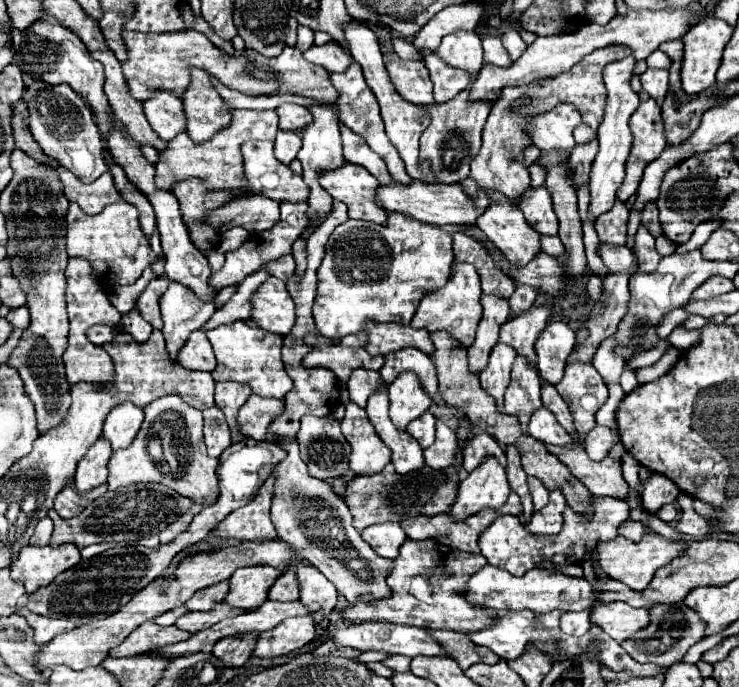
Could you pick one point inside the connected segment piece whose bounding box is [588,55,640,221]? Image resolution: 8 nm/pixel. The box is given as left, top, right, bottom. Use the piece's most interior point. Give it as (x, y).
(607, 174)

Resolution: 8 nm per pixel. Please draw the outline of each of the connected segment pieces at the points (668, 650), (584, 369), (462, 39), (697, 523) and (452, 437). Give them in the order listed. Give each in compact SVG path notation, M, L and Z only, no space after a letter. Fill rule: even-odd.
M684 603L654 605L650 609L650 625L644 631L638 631L630 639L626 639L622 647L638 663L658 663L662 667L670 667L682 661L682 657L694 643L704 639L704 631L706 631L706 625L698 619L698 613L690 611L690 607L686 607Z
M566 365L564 379L556 385L562 399L568 403L578 433L578 443L584 447L586 435L594 429L594 415L608 399L608 389L592 365Z
M456 31L454 35L446 35L434 53L450 67L462 69L470 75L478 73L484 65L482 57L472 57L470 31Z
M680 493L678 497L678 505L682 507L682 515L678 519L676 529L684 535L690 535L692 539L700 539L704 535L708 535L710 531L710 521L706 521L704 517L700 517L694 509L692 509L692 499L686 493Z
M442 421L436 423L436 441L428 449L424 449L424 461L428 467L440 471L454 463L456 453L456 433Z

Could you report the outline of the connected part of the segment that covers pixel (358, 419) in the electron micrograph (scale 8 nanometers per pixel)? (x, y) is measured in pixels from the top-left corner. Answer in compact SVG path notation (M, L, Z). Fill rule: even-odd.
M342 391L342 403L346 405L346 415L340 423L346 441L352 447L350 469L358 475L370 475L382 471L390 463L390 449L382 443L372 423L366 417L366 411L350 401L348 391Z

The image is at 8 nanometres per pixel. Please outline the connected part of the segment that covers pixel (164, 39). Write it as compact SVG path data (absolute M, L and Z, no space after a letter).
M124 31L124 43L128 47L128 61L122 63L124 77L130 85L130 93L138 101L146 101L154 95L154 91L168 91L182 99L184 91L190 85L190 67L198 67L208 71L228 89L240 91L242 95L258 97L272 95L278 91L278 81L274 79L256 79L248 75L248 57L226 55L218 49L204 33L198 31L180 31L180 33L162 33L162 35L146 35L136 31Z

